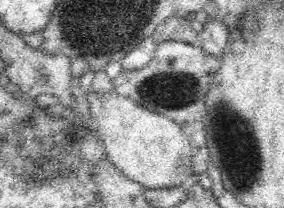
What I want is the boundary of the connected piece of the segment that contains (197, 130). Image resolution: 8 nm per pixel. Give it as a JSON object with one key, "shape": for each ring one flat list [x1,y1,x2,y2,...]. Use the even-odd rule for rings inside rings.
{"shape":[[173,39,159,41,153,58,140,70,123,70,113,79,115,93,129,97,133,102,169,116,181,127,191,148,192,171,196,177,206,172,210,166,210,151,206,142,203,118,207,91,213,84,213,78,221,67,222,57,209,55,202,48]]}

